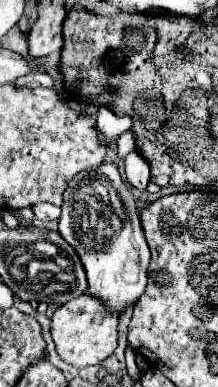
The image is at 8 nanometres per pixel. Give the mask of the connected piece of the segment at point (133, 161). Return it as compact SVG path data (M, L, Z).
M132 150L124 158L124 164L126 164L128 182L138 190L146 190L146 186L150 182L150 164L148 164L148 160L138 150Z

